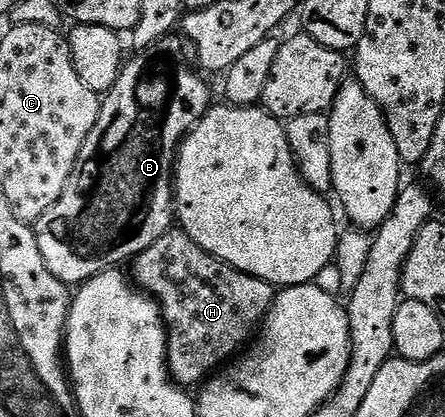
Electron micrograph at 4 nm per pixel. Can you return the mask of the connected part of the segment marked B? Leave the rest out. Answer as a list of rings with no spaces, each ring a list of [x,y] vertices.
[[[177,37],[163,38],[162,41],[150,46],[147,50],[137,51],[133,55],[135,58],[131,62],[129,59],[123,65],[116,84],[102,98],[96,128],[92,128],[92,132],[88,132],[88,140],[84,140],[84,148],[80,148],[76,168],[72,168],[72,176],[68,176],[68,184],[64,184],[64,192],[60,196],[60,200],[56,200],[56,204],[52,204],[52,208],[48,208],[48,212],[44,212],[44,216],[40,216],[40,220],[33,223],[32,229],[36,236],[36,244],[40,244],[40,256],[44,256],[44,264],[48,264],[48,272],[52,272],[52,276],[56,276],[56,280],[65,282],[67,287],[77,287],[104,270],[121,267],[123,265],[121,262],[129,263],[139,254],[144,253],[149,246],[156,244],[156,240],[169,234],[172,229],[172,223],[176,218],[174,213],[174,163],[178,160],[178,148],[182,145],[186,135],[193,130],[194,125],[211,109],[210,86],[201,78],[203,75],[193,65],[190,67],[182,63],[181,45],[183,46],[183,43]]]

